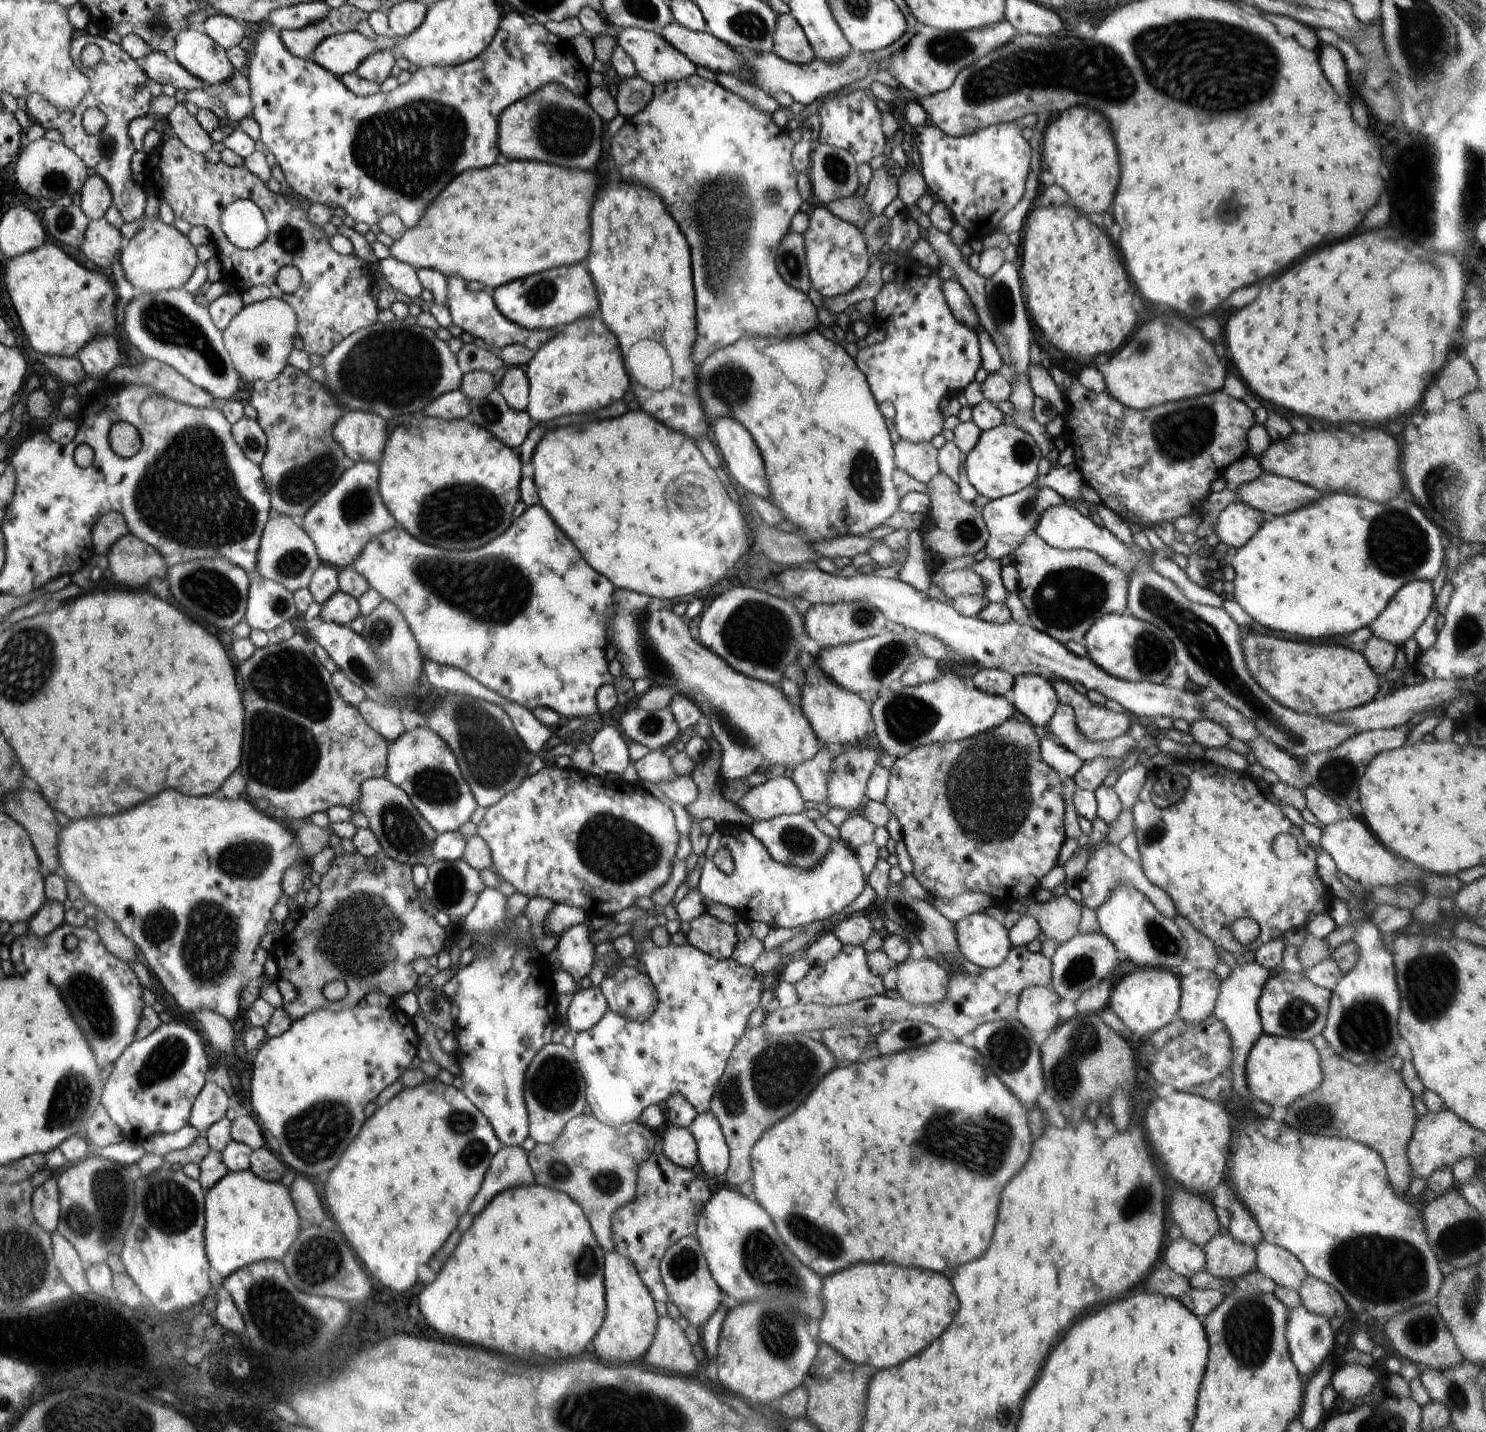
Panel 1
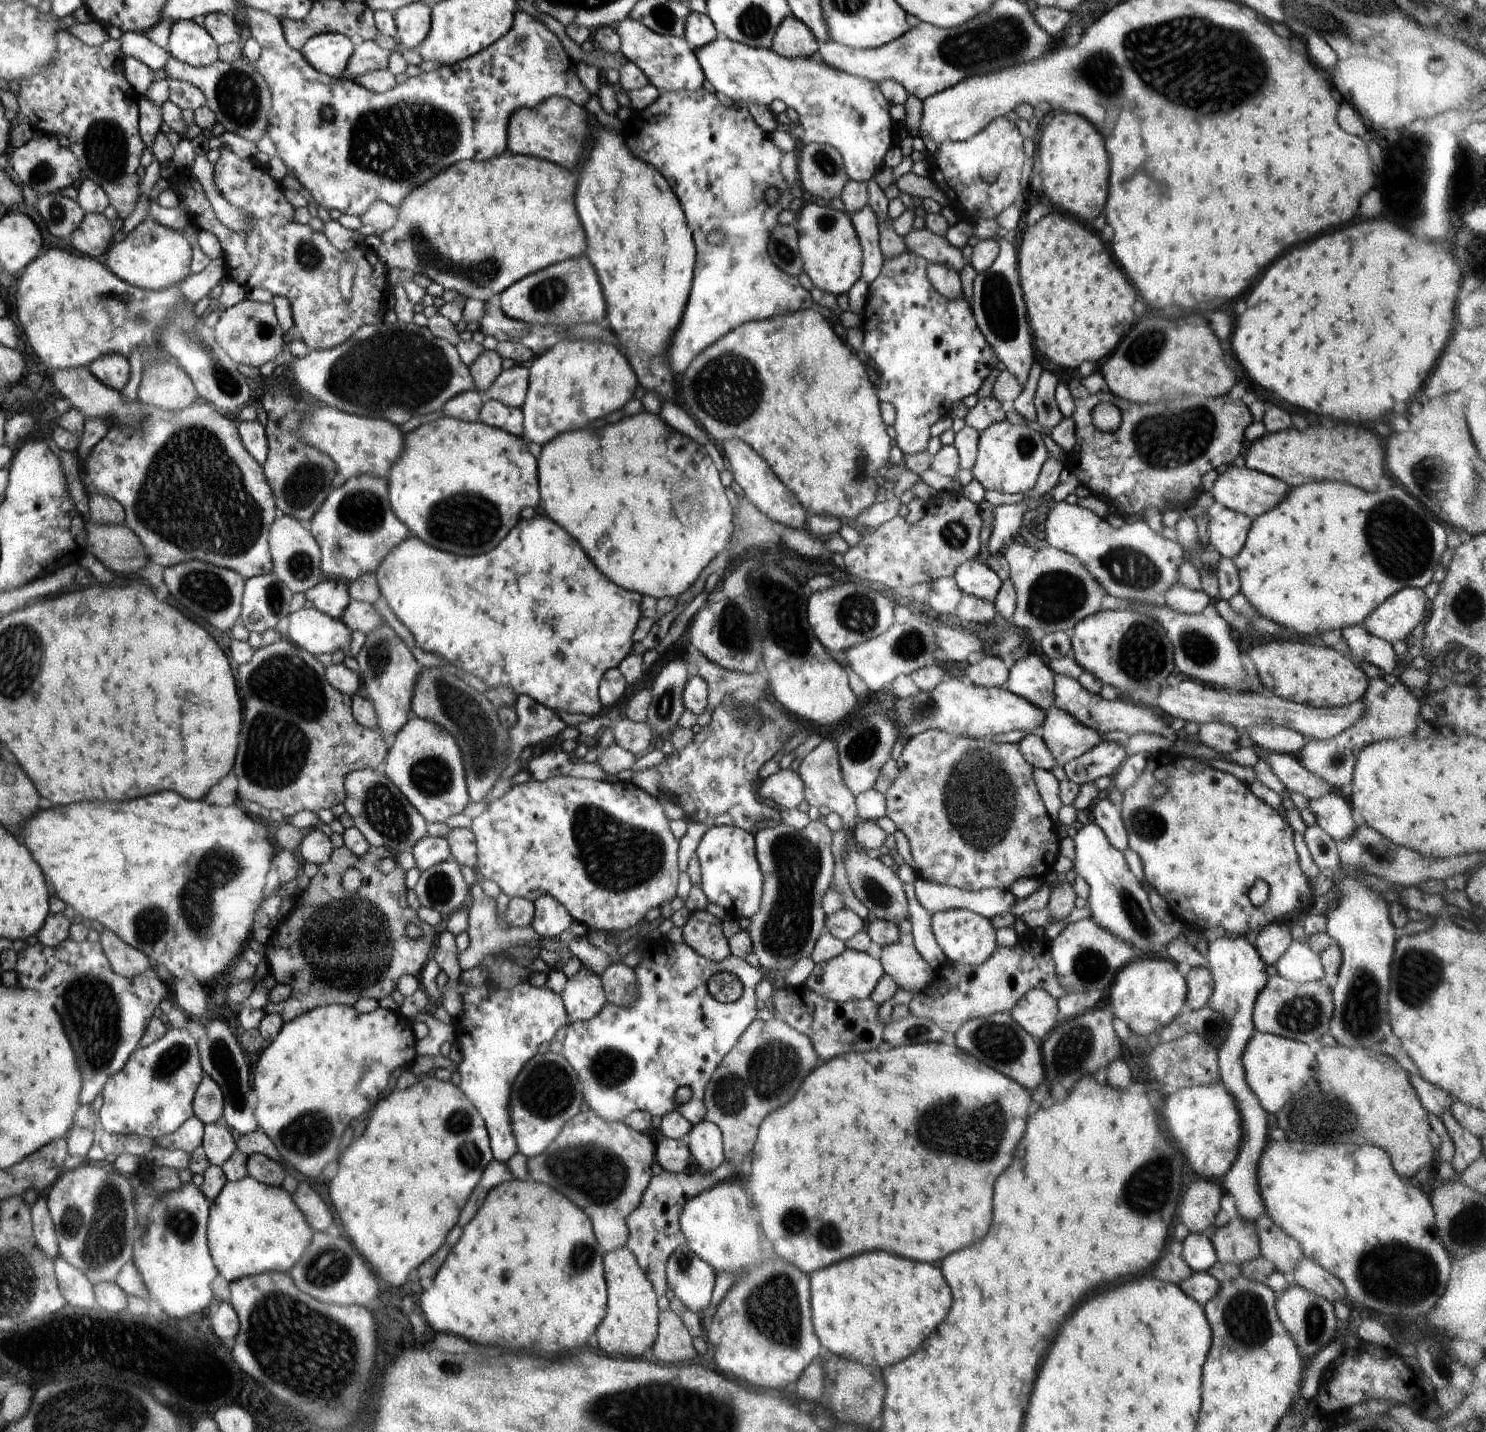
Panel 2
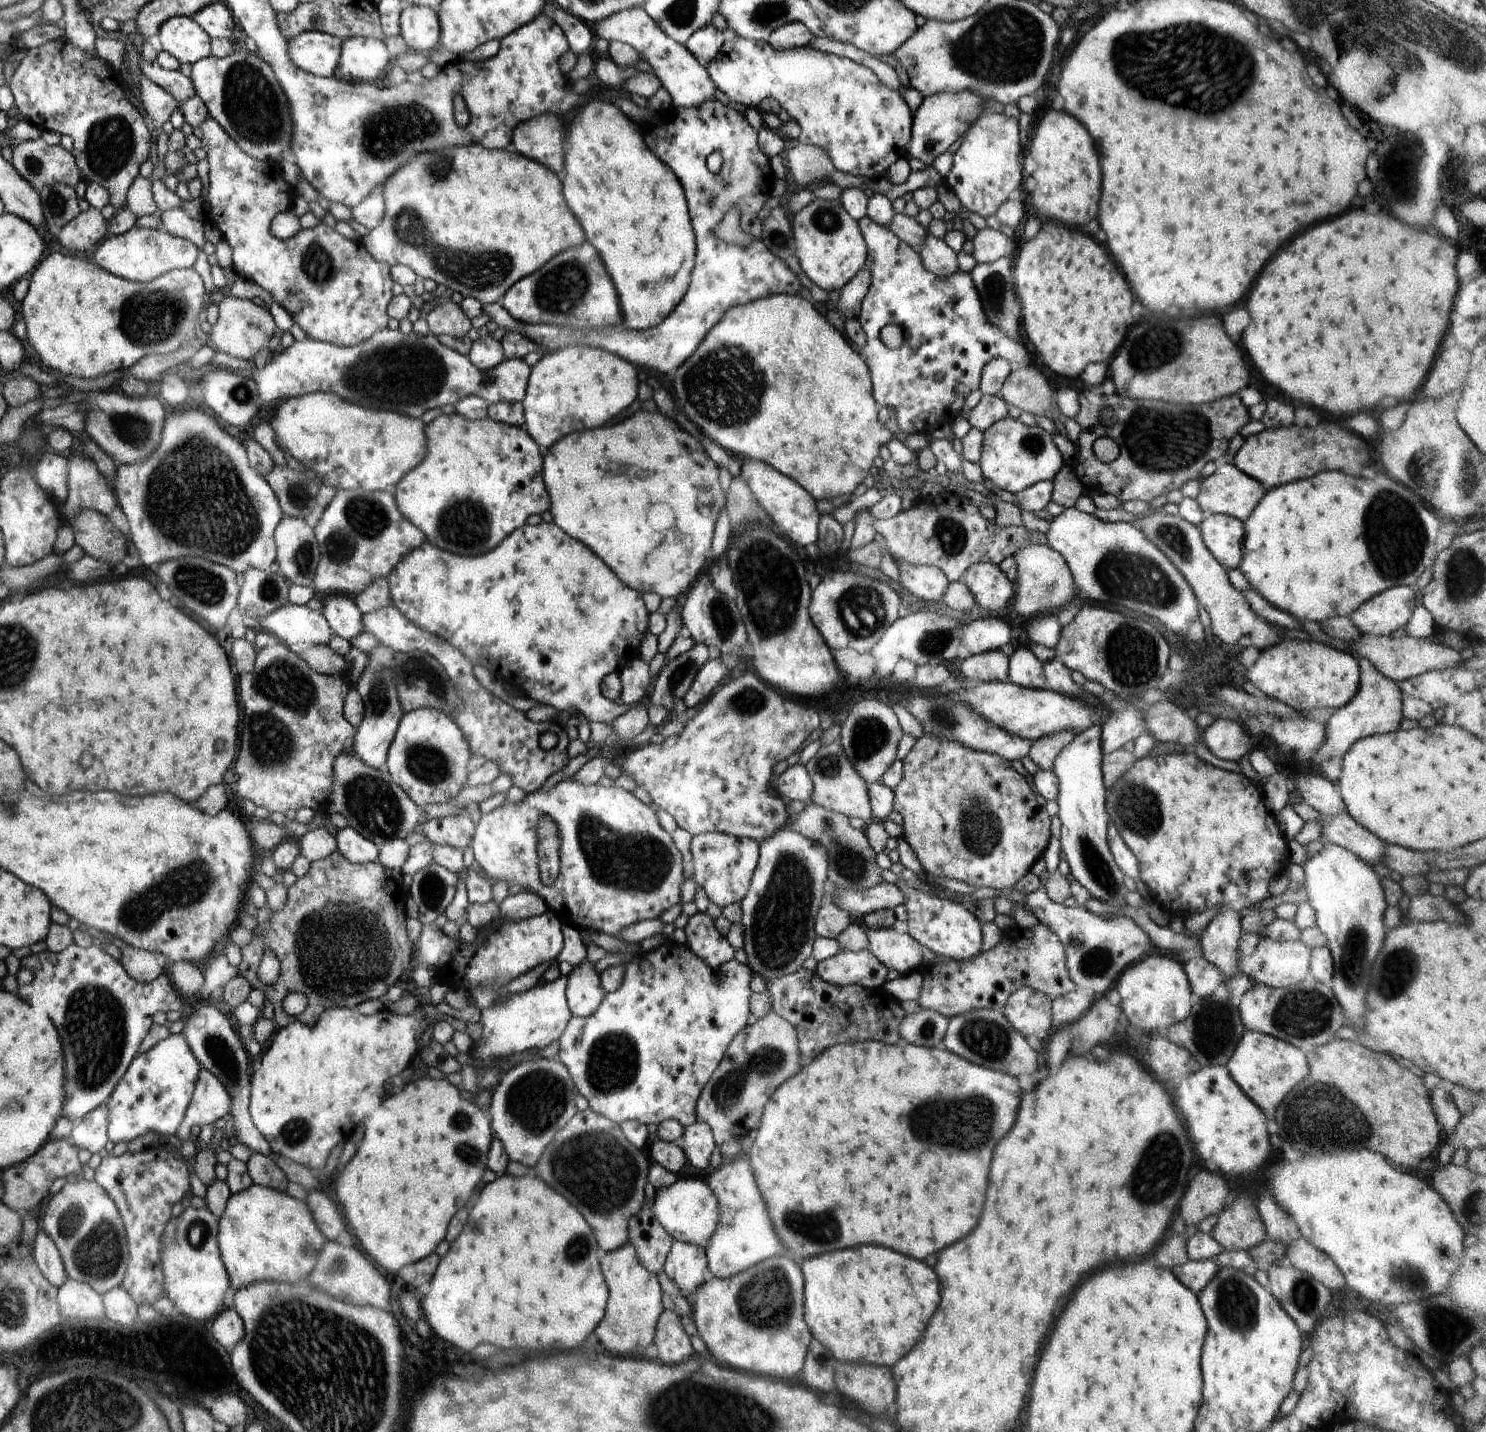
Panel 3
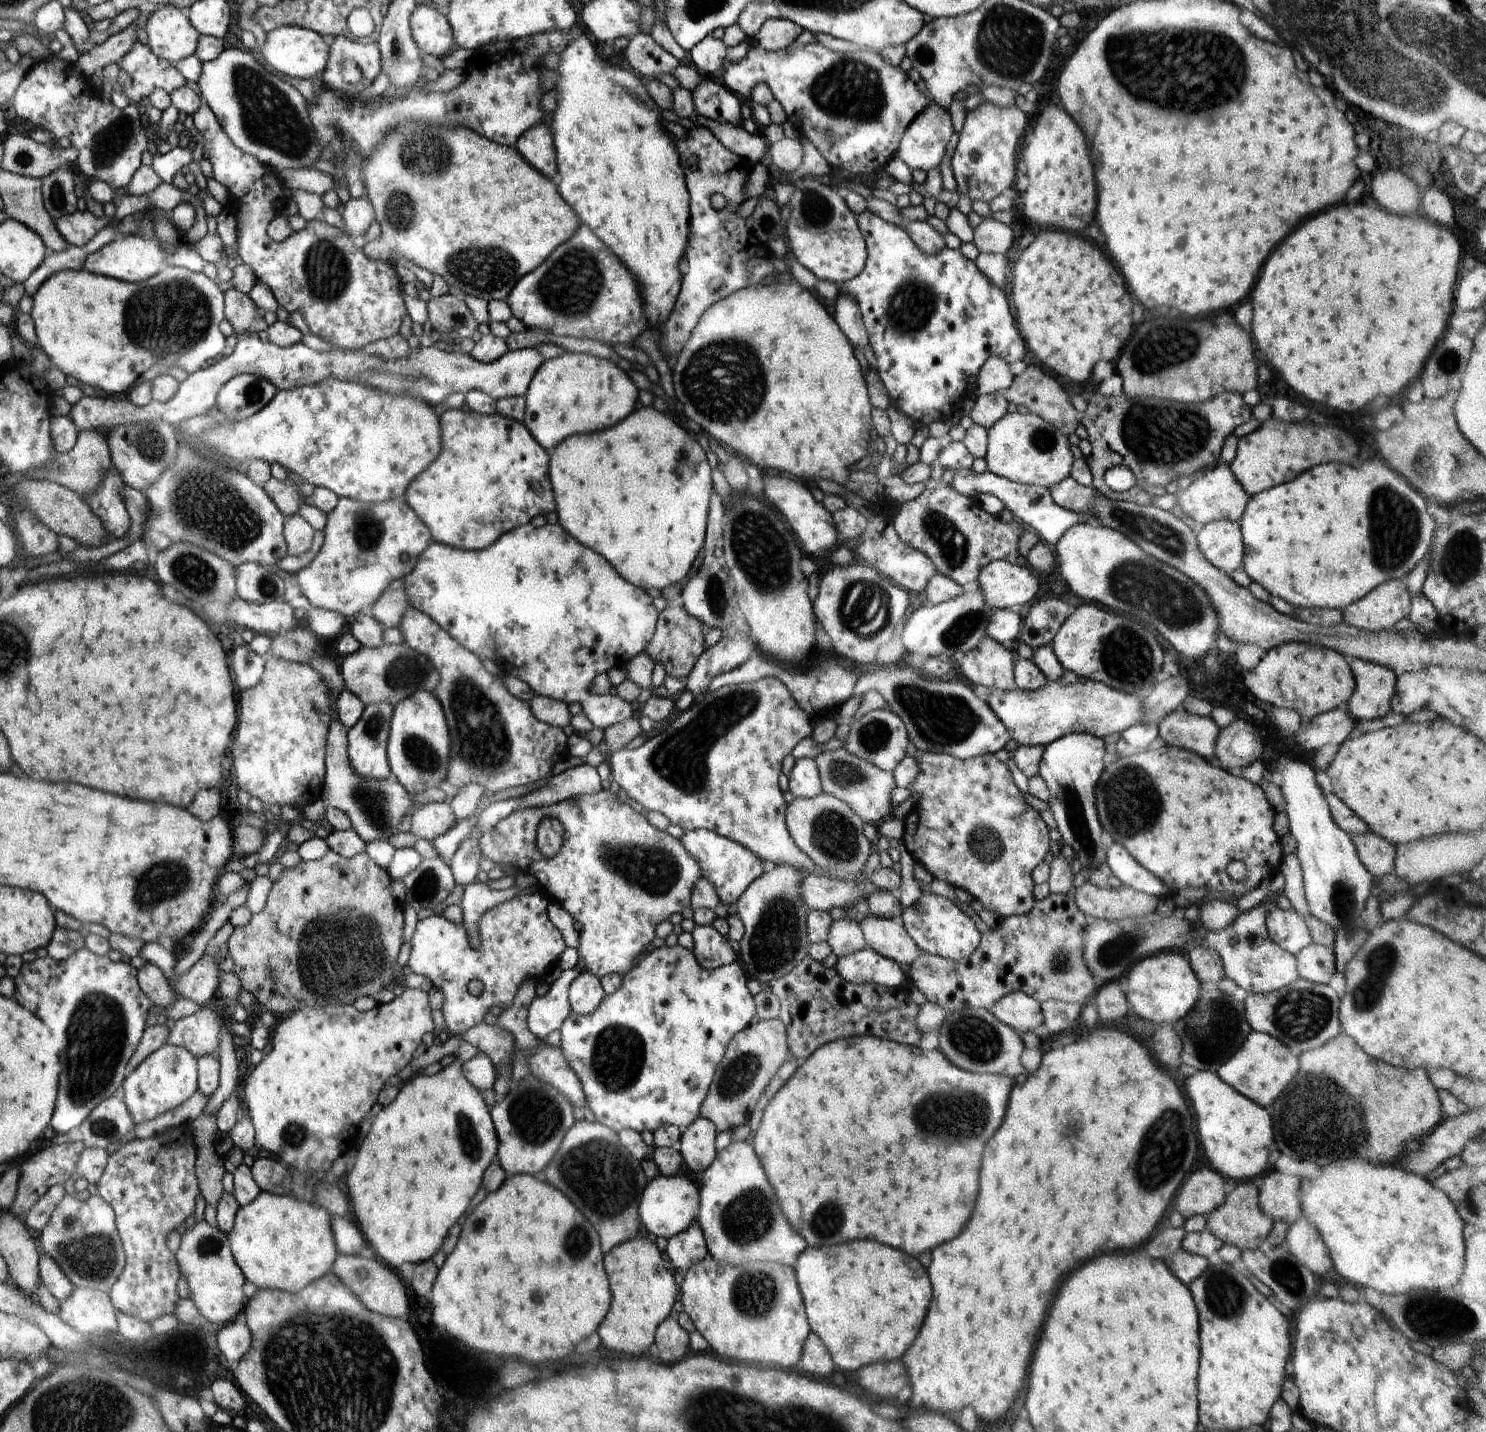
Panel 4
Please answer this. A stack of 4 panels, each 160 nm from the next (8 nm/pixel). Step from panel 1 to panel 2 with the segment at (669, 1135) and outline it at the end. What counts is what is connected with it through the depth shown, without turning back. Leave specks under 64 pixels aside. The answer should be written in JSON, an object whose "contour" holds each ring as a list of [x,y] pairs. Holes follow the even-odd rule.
{"contour":[[[665,1136],[661,1141],[655,1142],[657,1150],[656,1162],[666,1171],[673,1173],[682,1173],[689,1171],[690,1166],[694,1164],[692,1153],[686,1145],[686,1141],[678,1139],[669,1139]]]}

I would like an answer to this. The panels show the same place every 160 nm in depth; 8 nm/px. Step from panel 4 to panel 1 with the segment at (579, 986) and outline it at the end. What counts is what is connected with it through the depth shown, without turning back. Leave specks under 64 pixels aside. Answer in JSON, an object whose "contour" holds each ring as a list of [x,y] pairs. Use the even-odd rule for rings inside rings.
{"contour":[[[596,985],[576,991],[568,1007],[569,1030],[581,1033],[595,1027],[609,1009],[602,991]]]}

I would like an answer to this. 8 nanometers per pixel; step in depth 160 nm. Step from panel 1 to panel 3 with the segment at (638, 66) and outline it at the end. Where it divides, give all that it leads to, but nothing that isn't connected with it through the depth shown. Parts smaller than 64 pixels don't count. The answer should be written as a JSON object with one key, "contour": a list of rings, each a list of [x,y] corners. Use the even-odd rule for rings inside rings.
{"contour":[[[634,7],[632,10],[620,11],[601,21],[590,25],[596,39],[606,38],[608,41],[620,41],[629,44],[652,66],[653,75],[658,77],[660,84],[672,97],[672,108],[695,107],[705,100],[714,99],[716,90],[705,64],[685,47],[670,38],[655,22],[643,7]]]}

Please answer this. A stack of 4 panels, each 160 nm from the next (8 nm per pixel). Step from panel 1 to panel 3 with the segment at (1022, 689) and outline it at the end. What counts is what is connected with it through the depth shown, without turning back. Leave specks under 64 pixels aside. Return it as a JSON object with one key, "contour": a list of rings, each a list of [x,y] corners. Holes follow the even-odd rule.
{"contour":[[[1018,647],[1009,658],[1008,680],[1025,689],[1047,689],[1043,664],[1029,647]]]}

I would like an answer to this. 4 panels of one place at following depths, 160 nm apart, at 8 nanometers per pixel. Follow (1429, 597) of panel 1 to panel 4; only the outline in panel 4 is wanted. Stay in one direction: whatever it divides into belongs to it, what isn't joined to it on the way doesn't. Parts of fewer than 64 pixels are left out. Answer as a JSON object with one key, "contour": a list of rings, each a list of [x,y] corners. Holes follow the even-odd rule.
{"contour":[[[1400,579],[1389,580],[1341,611],[1343,622],[1357,629],[1364,629],[1370,632],[1390,630],[1398,620],[1407,618],[1409,615],[1411,611],[1411,596],[1406,585]]]}

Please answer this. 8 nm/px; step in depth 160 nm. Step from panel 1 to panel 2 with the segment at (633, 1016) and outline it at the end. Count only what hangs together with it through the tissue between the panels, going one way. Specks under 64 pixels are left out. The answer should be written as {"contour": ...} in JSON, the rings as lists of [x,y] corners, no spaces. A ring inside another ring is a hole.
{"contour":[[[612,962],[603,972],[601,981],[609,1003],[620,1007],[630,1007],[635,1002],[639,982],[633,968]]]}

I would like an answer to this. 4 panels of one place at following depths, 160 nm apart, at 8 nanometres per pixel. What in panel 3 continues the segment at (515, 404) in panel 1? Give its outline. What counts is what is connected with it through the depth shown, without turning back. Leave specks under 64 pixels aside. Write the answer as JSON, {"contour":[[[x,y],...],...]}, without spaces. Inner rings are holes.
{"contour":[[[388,327],[351,347],[339,347],[312,339],[295,341],[291,347],[272,354],[268,361],[265,368],[258,369],[255,366],[245,372],[255,380],[262,403],[278,398],[303,397],[315,392],[334,393],[345,401],[370,410],[398,412],[410,418],[420,418],[431,408],[442,408],[446,404],[455,405],[461,398],[470,395],[483,398],[489,405],[500,401],[521,403],[527,393],[527,382],[531,373],[531,366],[524,359],[506,358],[492,370],[483,373],[467,356],[440,343],[437,336],[430,332],[428,335],[419,335],[414,331],[404,334],[400,329],[393,331]]]}

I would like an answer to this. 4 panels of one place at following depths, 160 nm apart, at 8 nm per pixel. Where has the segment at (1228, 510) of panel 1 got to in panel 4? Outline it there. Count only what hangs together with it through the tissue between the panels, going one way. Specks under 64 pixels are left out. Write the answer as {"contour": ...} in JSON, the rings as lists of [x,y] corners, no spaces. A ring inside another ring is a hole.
{"contour":[[[1231,520],[1212,521],[1202,525],[1196,535],[1206,560],[1229,575],[1242,569],[1246,550],[1238,523]]]}

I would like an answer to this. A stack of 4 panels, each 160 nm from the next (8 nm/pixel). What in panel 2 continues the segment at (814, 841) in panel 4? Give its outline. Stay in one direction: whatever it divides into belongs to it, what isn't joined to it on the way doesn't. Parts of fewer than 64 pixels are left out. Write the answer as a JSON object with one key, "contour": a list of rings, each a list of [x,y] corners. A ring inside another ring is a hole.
{"contour":[[[852,840],[848,842],[845,857],[846,876],[856,898],[868,908],[874,916],[898,926],[901,920],[909,918],[908,899],[904,891],[904,883],[897,877],[891,867],[881,863],[880,859],[868,856],[866,851],[856,846]]]}

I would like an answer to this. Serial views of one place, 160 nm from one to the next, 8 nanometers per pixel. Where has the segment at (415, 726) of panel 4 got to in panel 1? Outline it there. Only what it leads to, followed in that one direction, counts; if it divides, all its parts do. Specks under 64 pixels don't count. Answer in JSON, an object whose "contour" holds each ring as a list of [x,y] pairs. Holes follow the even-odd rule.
{"contour":[[[428,726],[404,731],[398,740],[387,746],[387,779],[410,797],[418,812],[437,834],[458,831],[470,821],[477,802],[464,780],[451,748]]]}

